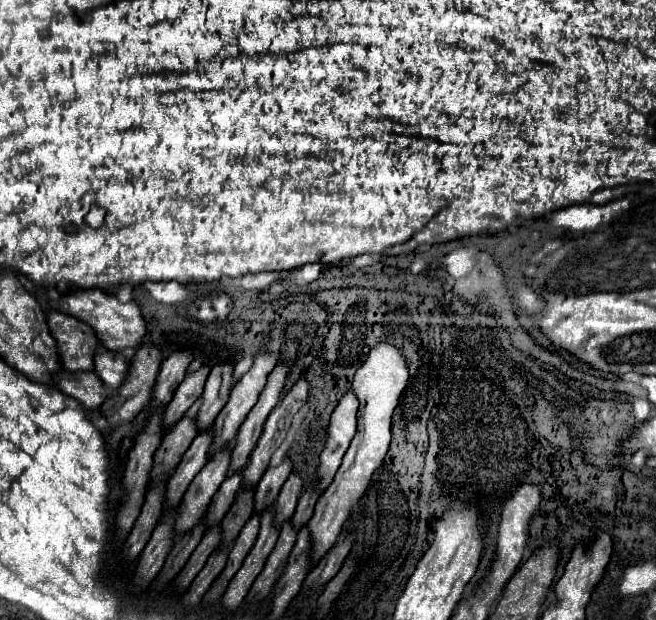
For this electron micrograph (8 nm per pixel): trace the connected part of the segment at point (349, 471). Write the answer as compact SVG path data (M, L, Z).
M380 340L364 360L364 364L358 368L354 374L352 390L356 390L360 398L360 410L358 410L358 430L356 436L350 442L350 448L344 454L342 466L338 468L334 482L326 488L326 492L320 496L314 516L308 522L310 534L312 534L312 544L314 544L314 562L320 560L330 546L336 542L344 522L350 518L350 512L354 504L360 502L364 496L372 474L382 466L384 456L388 452L390 444L390 420L392 412L400 402L400 396L408 384L408 364L402 354L402 350L388 340Z

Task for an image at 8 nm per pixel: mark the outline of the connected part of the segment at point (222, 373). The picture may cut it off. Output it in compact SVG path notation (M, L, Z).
M222 362L212 368L204 386L204 394L202 394L204 402L196 414L198 430L206 430L208 426L212 426L218 412L228 402L230 390L232 390L232 374L234 374L232 362Z

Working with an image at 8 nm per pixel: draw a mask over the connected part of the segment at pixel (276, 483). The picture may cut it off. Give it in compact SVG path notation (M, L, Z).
M288 456L282 458L282 462L274 468L268 468L262 476L262 480L256 486L256 496L254 496L254 512L262 512L264 508L268 508L270 504L276 502L278 492L282 488L282 484L286 482L286 478L292 472L292 460Z

